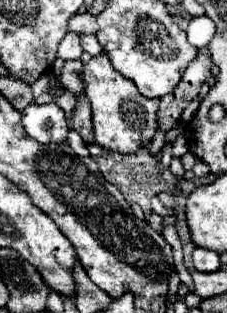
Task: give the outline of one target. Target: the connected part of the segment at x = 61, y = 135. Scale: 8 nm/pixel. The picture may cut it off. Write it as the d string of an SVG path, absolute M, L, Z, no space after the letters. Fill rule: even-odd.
M31 103L29 107L23 109L21 123L27 135L33 137L37 143L61 145L67 141L67 133L69 133L67 117L63 109L57 107L55 103L47 103L47 105Z

